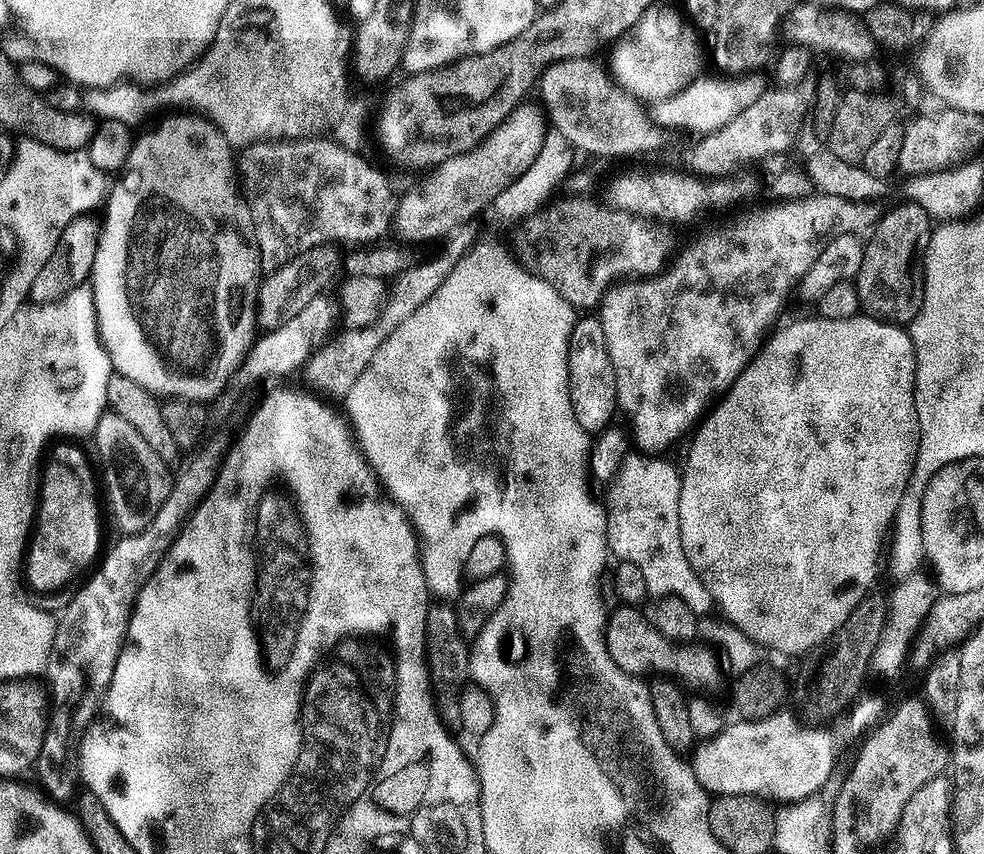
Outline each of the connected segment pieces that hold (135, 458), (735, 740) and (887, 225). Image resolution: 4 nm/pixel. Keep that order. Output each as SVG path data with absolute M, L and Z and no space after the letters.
M105 410L98 418L98 426L94 433L94 441L100 447L100 460L104 463L104 476L102 472L102 484L108 487L108 504L112 507L112 516L116 524L124 534L141 532L146 526L151 525L151 520L162 509L167 496L171 492L174 481L173 473L170 474L170 465L162 459L118 414Z
M781 710L764 720L741 719L740 724L729 723L711 740L705 740L691 757L692 772L706 791L716 796L755 796L765 801L791 802L815 795L830 774L832 740L820 728L809 728L805 723Z
M900 202L897 208L892 208L883 213L880 219L875 221L872 237L867 237L864 246L862 266L858 270L854 281L857 296L860 299L860 307L863 315L873 316L875 320L881 320L887 324L899 324L907 326L918 314L924 297L924 265L922 257L932 237L934 221L922 206L911 202Z

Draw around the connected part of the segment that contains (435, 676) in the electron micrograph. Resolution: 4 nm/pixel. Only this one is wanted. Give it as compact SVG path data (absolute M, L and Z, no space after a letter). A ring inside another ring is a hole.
M436 602L429 607L426 614L424 647L428 658L428 676L432 680L432 695L436 702L436 710L440 714L440 720L447 729L460 730L462 729L460 695L465 684L470 680L468 671L470 648L465 636L460 633L460 627L456 621L456 609L451 603Z

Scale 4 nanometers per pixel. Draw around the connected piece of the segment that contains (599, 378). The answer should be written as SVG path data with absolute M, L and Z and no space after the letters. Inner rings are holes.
M581 315L570 334L568 385L576 417L588 433L599 434L613 423L612 415L617 415L618 412L614 366L606 350L606 334L602 330L602 322L595 315Z

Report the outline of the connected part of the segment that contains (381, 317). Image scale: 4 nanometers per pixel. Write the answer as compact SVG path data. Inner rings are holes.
M436 256L433 260L425 259L415 264L412 269L397 274L387 289L383 308L372 323L362 325L361 328L345 327L343 329L345 332L338 334L336 332L331 338L325 339L308 357L307 363L302 368L302 375L304 374L308 379L307 387L313 393L332 402L343 401L347 398L350 394L350 386L354 386L354 382L362 378L362 370L370 366L378 346L382 346L386 337L394 334L394 330L398 330L398 326L402 326L402 322L406 322L406 318L410 318L410 314L414 314L414 310L418 310L418 306L422 306L426 298L430 298L440 289L442 282L446 282L451 269L451 263L444 264L443 258Z

